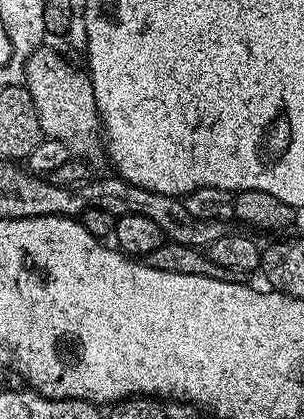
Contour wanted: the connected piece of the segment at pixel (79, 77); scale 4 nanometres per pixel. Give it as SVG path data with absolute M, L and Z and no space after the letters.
M44 44L35 49L27 57L27 68L25 71L25 85L29 96L33 98L33 108L37 112L37 120L41 124L44 135L50 141L59 142L67 147L68 151L76 159L92 160L98 154L102 155L105 150L104 143L101 141L101 123L99 120L99 109L93 96L90 77L86 73L74 70L61 55L55 50L50 50L50 45Z

